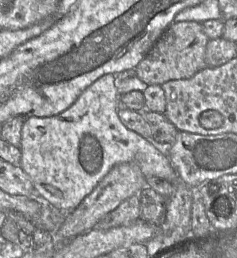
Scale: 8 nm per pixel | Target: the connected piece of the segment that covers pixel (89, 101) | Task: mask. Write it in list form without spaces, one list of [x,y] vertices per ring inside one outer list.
[[[107,74],[98,78],[69,108],[58,115],[24,119],[19,146],[22,155],[20,167],[30,177],[35,194],[64,212],[73,211],[106,174],[120,163],[136,163],[146,178],[155,176],[170,183],[180,180],[165,150],[157,149],[120,121],[118,117],[120,94],[115,86],[115,77],[114,74]]]

